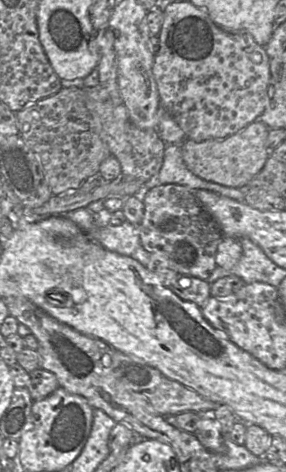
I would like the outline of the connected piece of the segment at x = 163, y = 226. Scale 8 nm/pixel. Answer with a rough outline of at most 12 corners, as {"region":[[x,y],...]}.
{"region":[[183,185],[140,196],[144,249],[207,280],[224,236]]}

